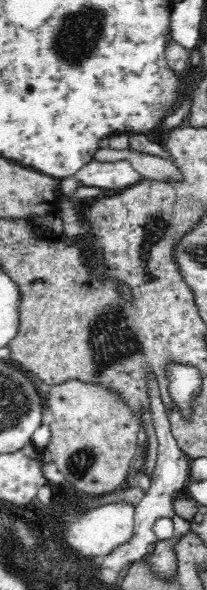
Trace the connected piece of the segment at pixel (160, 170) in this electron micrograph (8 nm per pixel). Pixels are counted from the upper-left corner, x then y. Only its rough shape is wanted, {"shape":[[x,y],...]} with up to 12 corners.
{"shape":[[98,148],[93,158],[126,161],[149,179],[178,176],[165,157],[123,149]]}

